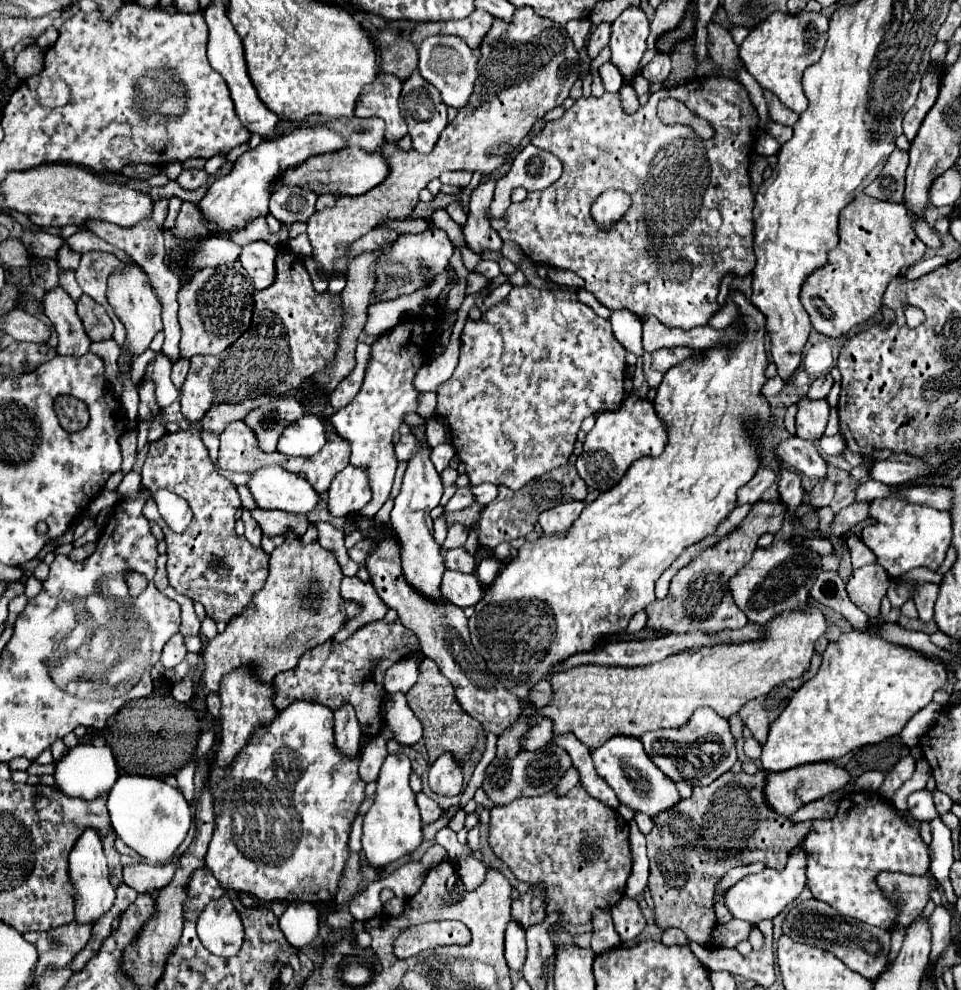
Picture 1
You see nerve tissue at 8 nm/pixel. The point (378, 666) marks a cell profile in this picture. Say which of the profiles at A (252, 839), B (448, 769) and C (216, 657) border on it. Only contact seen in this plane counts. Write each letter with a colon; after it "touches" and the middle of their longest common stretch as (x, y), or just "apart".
A: touches (307, 700)
B: apart
C: touches (299, 657)

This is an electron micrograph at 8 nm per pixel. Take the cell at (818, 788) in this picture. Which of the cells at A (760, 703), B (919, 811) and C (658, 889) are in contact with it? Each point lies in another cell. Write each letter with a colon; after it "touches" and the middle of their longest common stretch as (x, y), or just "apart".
A: apart
B: apart
C: touches (768, 802)

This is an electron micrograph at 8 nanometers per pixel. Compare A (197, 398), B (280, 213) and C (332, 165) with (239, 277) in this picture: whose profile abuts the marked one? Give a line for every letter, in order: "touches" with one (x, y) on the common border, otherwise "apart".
A: touches (237, 337)
B: apart
C: apart

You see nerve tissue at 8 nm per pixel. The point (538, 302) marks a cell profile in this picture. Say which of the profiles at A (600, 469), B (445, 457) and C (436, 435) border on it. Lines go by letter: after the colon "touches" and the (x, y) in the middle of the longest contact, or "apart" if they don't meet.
A: touches (615, 409)
B: touches (452, 447)
C: touches (446, 424)

